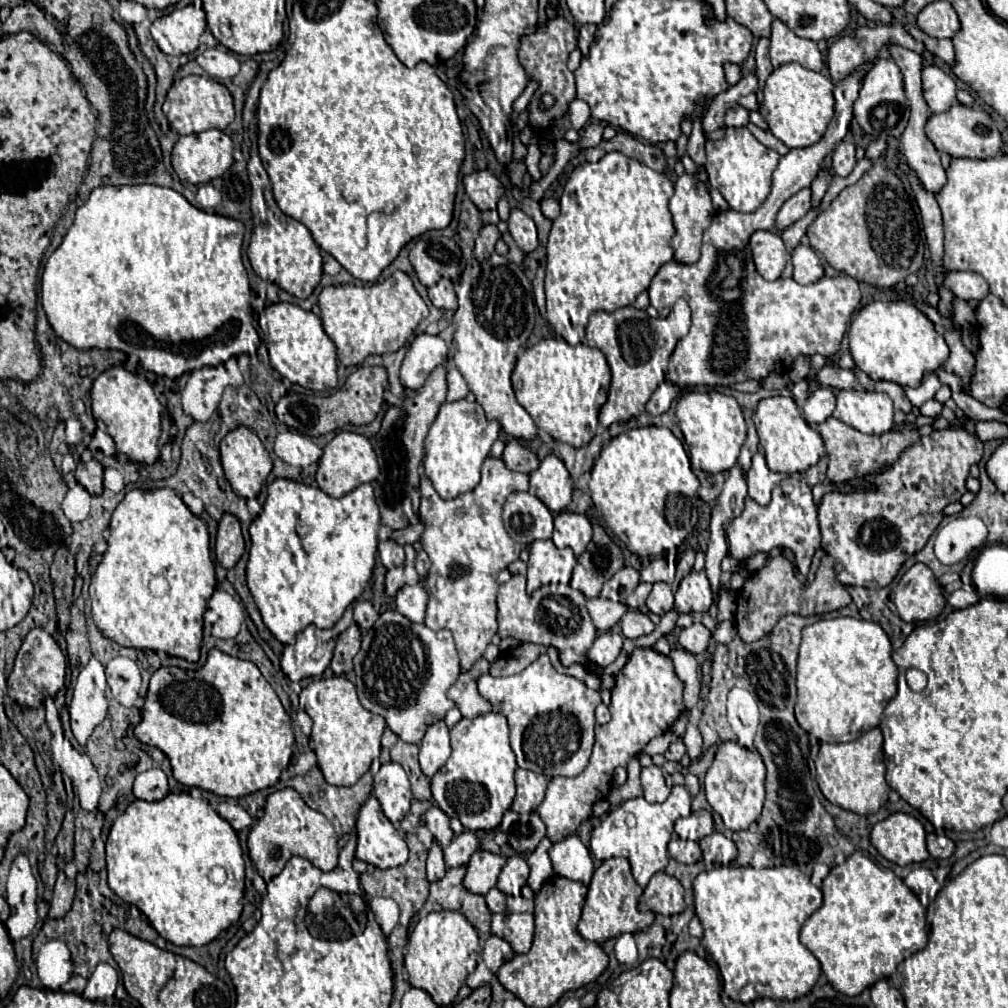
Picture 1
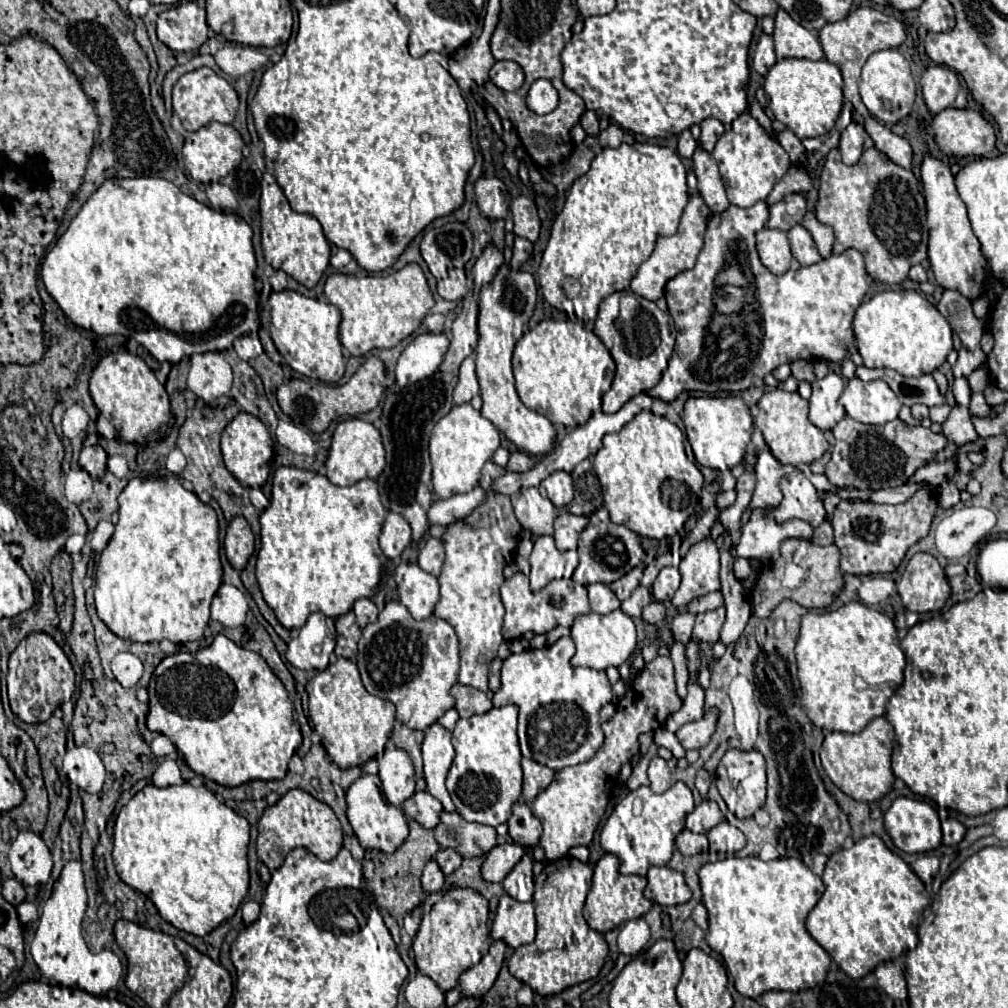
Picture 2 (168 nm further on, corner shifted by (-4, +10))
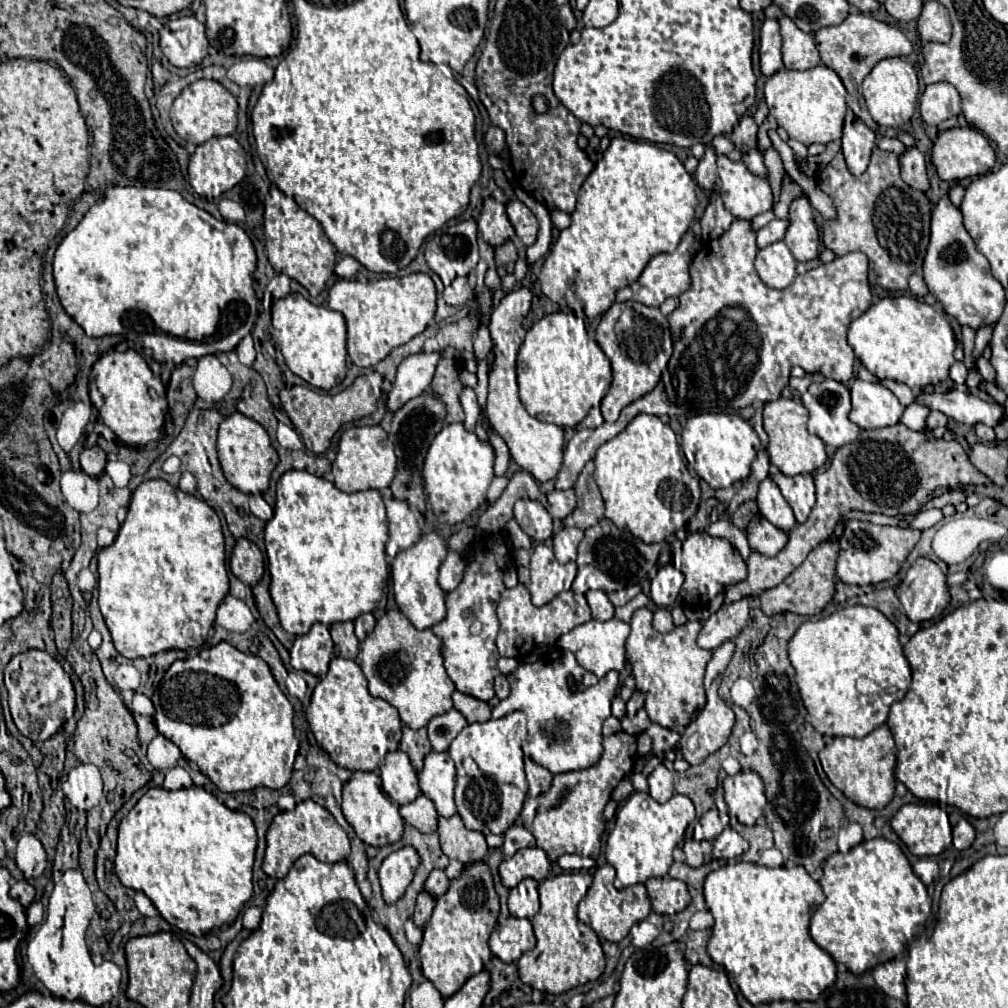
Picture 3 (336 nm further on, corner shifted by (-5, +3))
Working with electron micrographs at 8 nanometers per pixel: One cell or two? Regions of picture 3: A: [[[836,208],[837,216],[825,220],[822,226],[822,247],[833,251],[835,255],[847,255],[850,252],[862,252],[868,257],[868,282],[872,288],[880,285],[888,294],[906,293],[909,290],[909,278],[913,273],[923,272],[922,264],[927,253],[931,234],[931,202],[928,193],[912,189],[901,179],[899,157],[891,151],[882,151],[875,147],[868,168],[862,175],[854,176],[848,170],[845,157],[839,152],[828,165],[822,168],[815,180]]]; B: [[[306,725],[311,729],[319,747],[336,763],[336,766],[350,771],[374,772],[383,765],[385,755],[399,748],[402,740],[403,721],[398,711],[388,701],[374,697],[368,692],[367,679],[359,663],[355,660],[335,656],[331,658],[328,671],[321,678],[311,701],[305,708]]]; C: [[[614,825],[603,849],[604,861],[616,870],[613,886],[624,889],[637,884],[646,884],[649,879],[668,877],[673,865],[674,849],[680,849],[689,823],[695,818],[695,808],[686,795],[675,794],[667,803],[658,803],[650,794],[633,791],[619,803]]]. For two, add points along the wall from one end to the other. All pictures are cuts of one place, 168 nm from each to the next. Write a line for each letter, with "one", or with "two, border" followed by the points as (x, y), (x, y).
A: one
B: one
C: one

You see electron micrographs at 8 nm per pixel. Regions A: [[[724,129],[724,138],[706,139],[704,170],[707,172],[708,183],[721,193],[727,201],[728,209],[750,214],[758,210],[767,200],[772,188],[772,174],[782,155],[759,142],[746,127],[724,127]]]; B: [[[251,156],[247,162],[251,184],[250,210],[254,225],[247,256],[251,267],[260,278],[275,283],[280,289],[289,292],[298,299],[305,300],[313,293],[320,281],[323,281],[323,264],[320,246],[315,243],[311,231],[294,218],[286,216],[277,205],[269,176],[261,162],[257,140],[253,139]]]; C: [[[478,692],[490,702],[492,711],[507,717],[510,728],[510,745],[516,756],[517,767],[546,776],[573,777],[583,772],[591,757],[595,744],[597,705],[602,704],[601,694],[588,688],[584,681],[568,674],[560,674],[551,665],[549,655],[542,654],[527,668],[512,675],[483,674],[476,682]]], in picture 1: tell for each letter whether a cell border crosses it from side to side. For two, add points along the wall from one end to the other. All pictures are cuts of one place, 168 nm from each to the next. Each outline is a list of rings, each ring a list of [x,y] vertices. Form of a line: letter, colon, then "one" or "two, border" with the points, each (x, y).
A: one
B: one
C: one

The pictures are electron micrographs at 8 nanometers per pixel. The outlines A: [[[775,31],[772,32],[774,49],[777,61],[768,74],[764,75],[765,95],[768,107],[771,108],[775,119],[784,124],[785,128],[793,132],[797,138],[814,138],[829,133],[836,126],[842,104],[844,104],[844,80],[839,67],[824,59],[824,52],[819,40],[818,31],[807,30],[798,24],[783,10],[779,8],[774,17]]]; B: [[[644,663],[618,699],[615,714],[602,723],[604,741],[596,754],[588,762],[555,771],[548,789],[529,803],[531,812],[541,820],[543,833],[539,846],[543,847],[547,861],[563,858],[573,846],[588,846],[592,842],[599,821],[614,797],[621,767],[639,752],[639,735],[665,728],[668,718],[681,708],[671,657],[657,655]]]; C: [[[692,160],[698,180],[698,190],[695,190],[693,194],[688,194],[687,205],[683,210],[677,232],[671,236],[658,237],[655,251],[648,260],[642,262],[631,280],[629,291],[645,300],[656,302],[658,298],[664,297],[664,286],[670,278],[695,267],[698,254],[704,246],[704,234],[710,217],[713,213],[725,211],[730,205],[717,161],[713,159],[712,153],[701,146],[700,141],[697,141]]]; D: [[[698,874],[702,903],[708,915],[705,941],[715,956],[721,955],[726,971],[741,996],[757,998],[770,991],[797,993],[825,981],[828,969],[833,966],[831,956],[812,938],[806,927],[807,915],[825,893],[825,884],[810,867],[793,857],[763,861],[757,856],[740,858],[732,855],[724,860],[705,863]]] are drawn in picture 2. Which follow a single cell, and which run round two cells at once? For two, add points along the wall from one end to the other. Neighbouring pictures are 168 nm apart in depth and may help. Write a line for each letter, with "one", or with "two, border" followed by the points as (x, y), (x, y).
A: two, border (823, 59), (812, 60), (805, 57), (785, 57), (777, 60)
B: one
C: two, border (698, 188), (702, 200), (713, 212)
D: one

